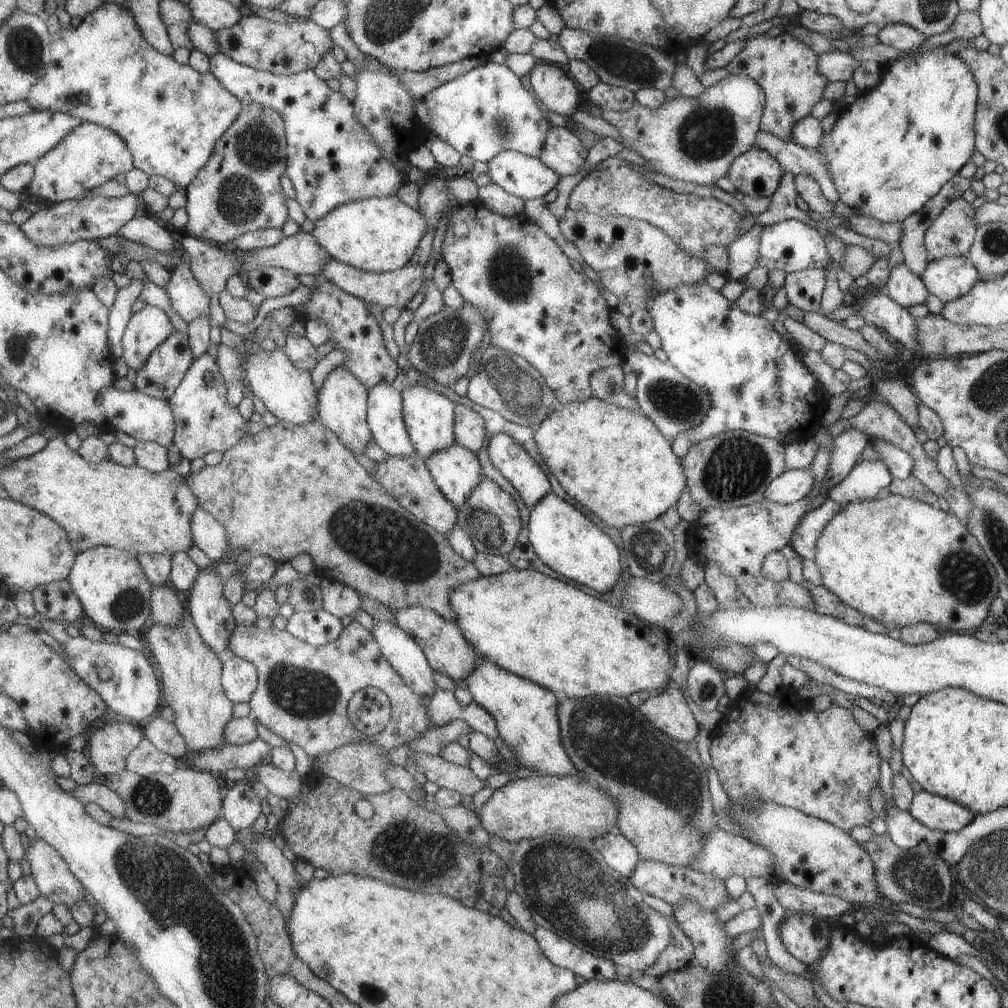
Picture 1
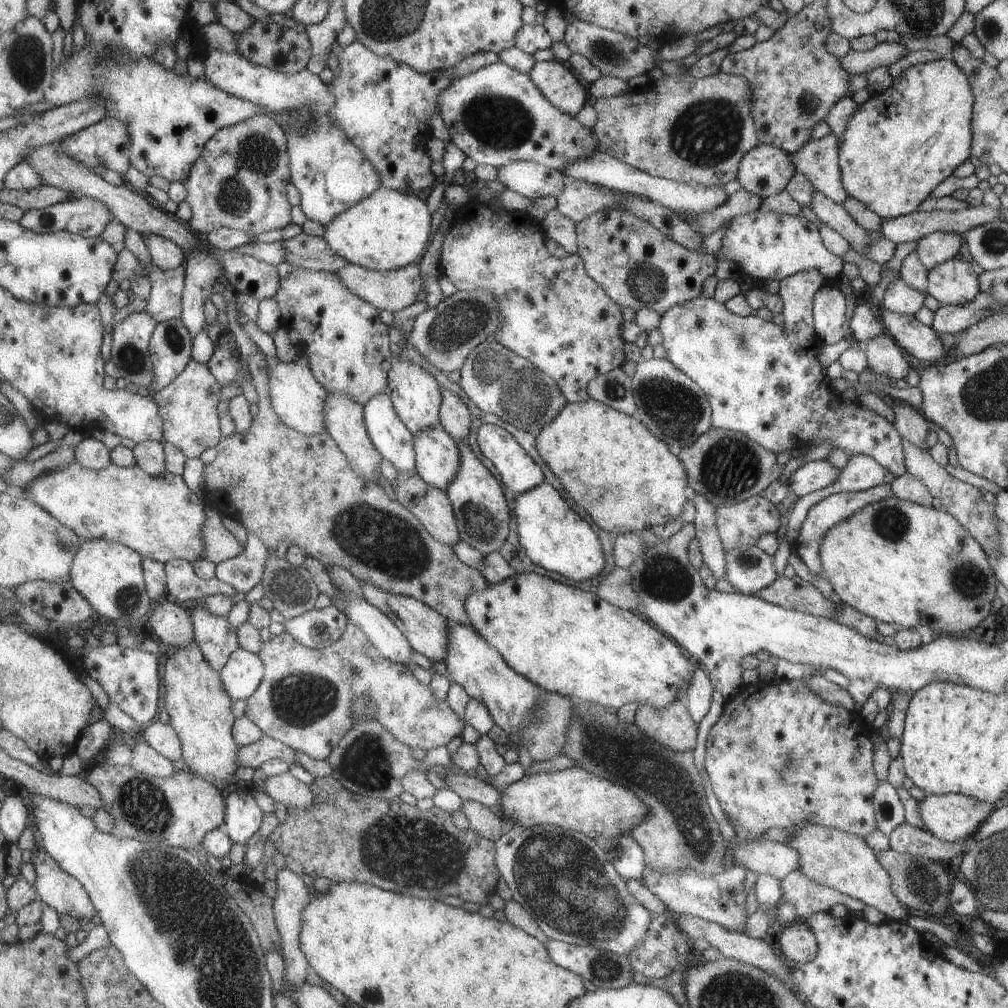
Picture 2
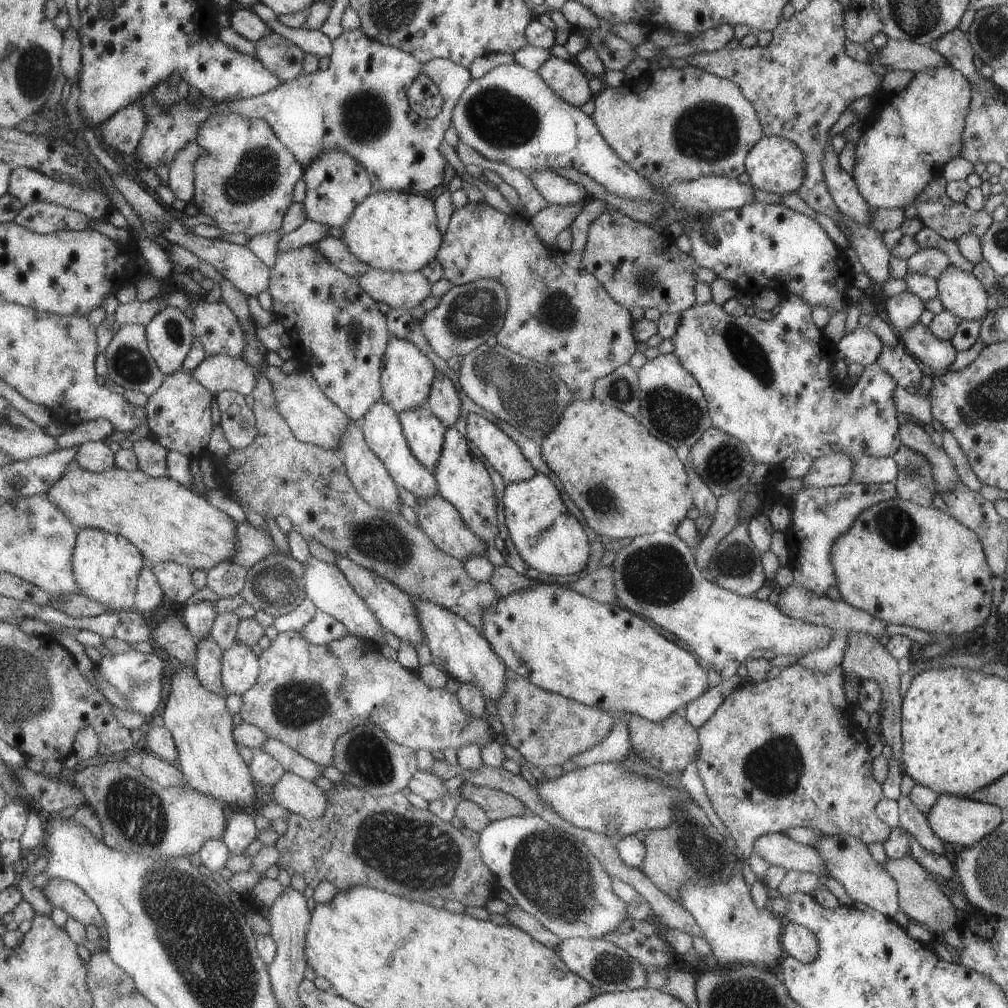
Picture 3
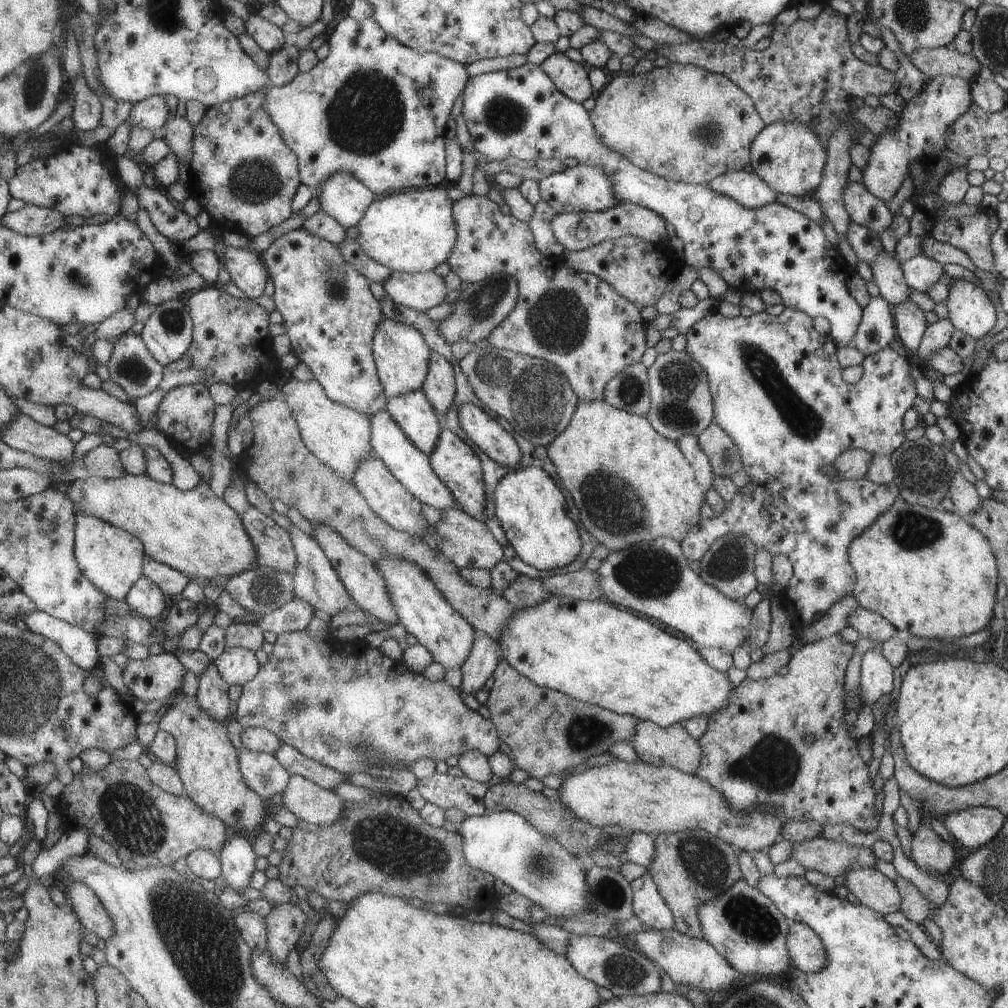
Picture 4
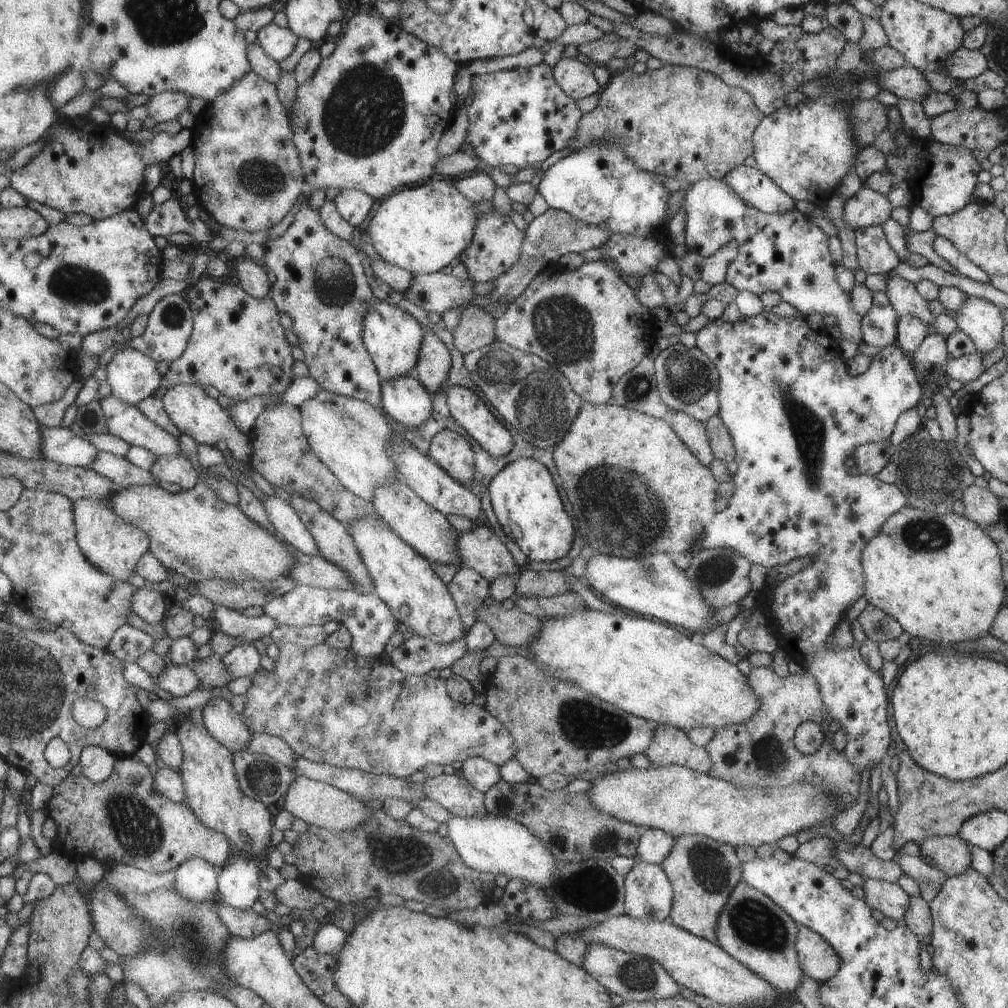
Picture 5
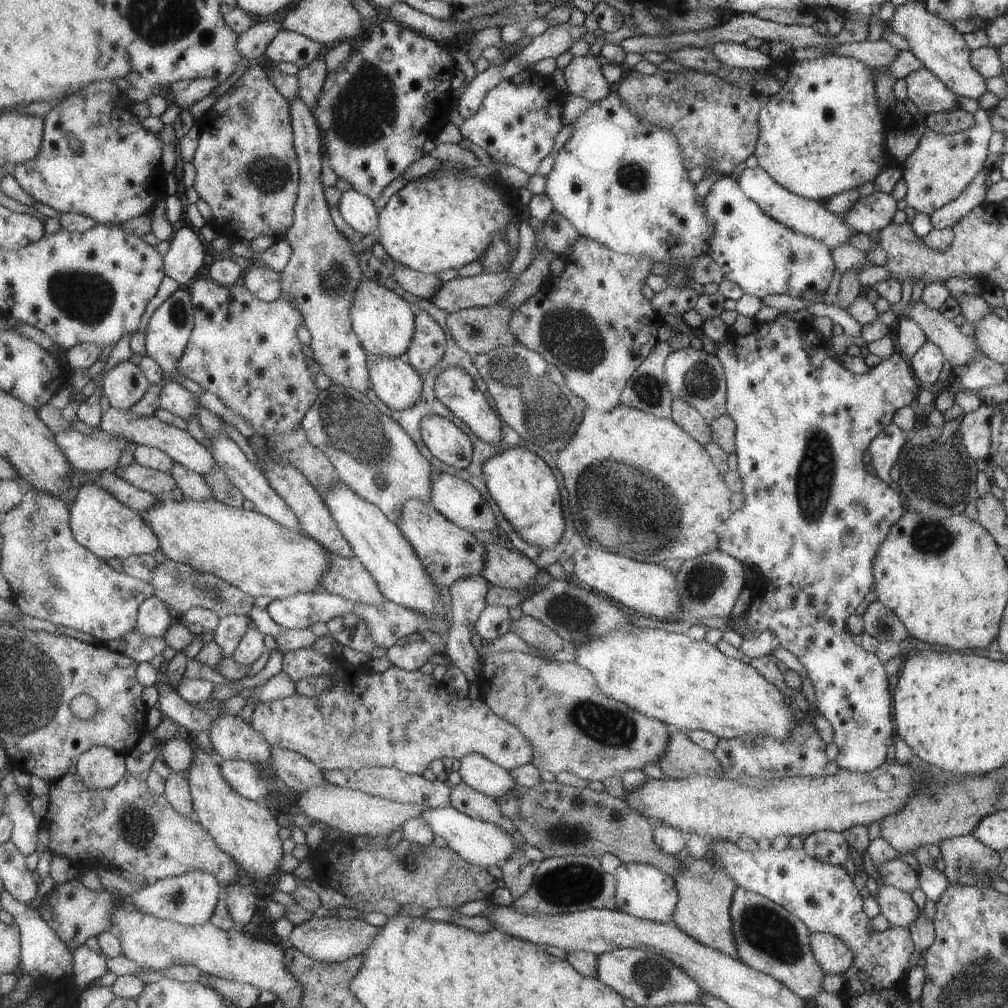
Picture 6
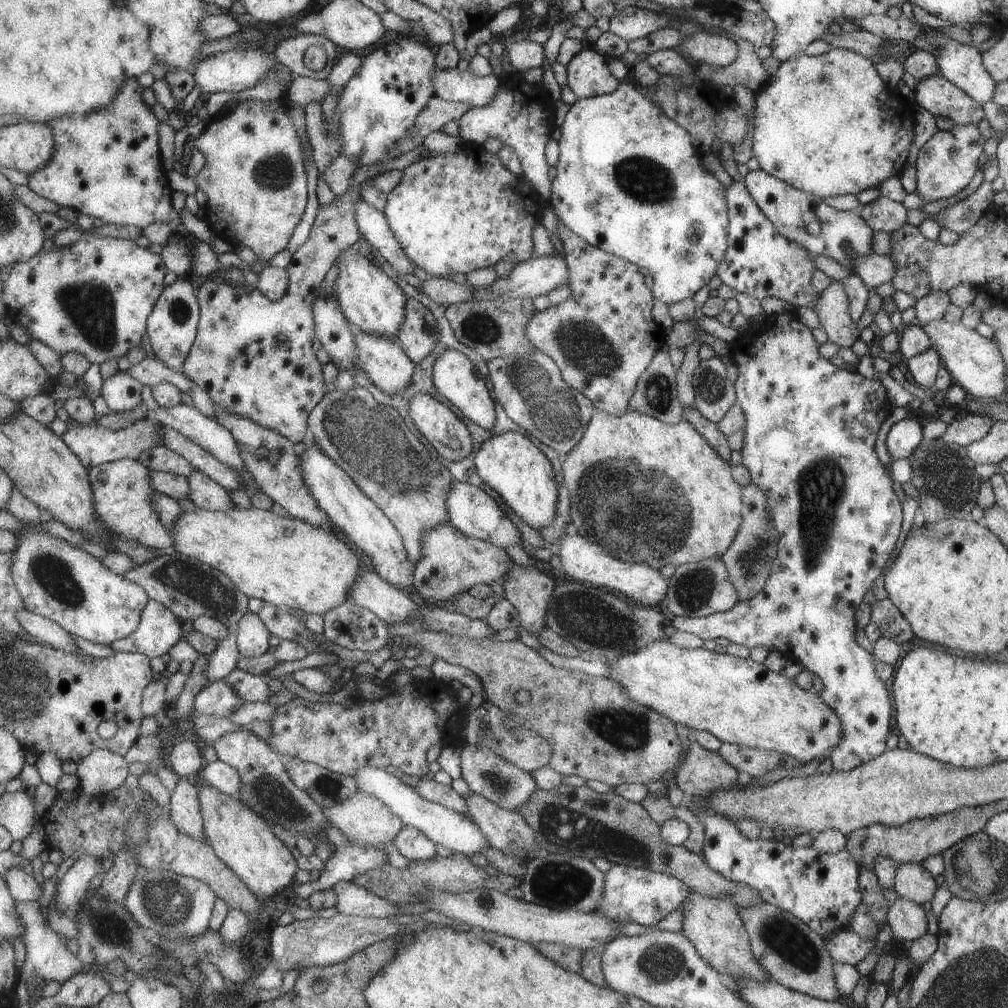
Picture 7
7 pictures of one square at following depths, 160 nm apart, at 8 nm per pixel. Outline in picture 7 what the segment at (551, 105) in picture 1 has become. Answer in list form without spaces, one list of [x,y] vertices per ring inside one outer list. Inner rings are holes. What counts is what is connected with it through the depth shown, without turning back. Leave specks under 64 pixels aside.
[[[593,47],[585,48],[571,57],[571,60],[566,64],[566,85],[571,89],[571,92],[575,93],[578,99],[608,95],[618,87],[618,80],[607,69],[608,61],[609,59],[597,52]]]

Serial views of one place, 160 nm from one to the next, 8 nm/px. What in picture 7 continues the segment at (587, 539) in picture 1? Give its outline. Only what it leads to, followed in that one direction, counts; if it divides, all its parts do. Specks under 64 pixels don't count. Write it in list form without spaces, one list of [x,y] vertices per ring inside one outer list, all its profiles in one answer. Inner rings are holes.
[[[509,431],[484,440],[473,456],[473,464],[479,478],[499,495],[510,514],[519,516],[534,529],[551,524],[558,501],[554,470],[551,470],[543,448],[526,434]]]

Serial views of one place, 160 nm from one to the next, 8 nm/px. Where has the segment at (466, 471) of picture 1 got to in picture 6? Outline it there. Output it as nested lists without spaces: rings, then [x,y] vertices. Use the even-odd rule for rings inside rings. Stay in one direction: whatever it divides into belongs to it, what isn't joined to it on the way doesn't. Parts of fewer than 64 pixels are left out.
[[[368,355],[370,388],[394,411],[413,406],[421,398],[422,377],[404,358]]]

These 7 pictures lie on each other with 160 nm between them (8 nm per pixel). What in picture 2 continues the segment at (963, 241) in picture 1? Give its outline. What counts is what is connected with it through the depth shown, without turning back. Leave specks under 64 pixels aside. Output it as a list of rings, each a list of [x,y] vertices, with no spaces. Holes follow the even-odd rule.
[[[935,231],[916,241],[914,251],[918,254],[919,262],[929,270],[959,254],[961,239],[962,237],[954,232]]]

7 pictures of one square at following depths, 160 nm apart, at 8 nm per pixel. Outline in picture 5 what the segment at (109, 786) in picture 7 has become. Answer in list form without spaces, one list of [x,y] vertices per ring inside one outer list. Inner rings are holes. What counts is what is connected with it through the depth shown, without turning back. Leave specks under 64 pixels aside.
[[[99,745],[87,747],[81,755],[82,773],[95,783],[105,782],[115,770],[119,756]]]

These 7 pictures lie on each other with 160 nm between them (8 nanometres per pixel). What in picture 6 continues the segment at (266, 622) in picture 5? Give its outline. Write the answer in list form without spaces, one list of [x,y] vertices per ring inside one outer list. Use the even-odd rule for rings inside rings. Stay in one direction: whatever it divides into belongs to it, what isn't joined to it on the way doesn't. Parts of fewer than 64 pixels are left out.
[[[230,614],[220,617],[219,626],[213,633],[215,641],[223,648],[225,656],[233,656],[250,628],[257,629],[257,626],[249,615]]]

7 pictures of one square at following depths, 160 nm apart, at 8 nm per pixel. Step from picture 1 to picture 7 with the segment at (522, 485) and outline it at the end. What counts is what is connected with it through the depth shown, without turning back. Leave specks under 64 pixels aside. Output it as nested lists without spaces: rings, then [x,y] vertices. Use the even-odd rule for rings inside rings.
[[[453,349],[444,350],[433,363],[432,385],[442,398],[453,405],[465,418],[486,431],[490,431],[494,427],[493,406],[495,404],[489,396],[478,370],[464,354]]]

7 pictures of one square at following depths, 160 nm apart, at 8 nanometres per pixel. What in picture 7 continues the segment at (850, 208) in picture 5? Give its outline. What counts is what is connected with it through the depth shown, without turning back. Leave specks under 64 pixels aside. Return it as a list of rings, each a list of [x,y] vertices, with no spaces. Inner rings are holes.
[[[879,195],[873,201],[857,208],[858,215],[872,230],[885,234],[893,232],[896,228],[906,223],[906,209],[897,201]]]

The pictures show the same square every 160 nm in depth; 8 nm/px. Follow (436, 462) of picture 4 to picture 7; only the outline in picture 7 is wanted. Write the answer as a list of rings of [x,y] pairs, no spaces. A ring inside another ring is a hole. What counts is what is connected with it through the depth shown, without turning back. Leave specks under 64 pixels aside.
[[[425,393],[416,394],[409,401],[408,415],[413,420],[417,430],[425,437],[425,440],[429,442],[436,454],[441,456],[441,458],[457,462],[457,460],[463,460],[471,452],[471,435],[467,427],[443,401],[432,399]]]

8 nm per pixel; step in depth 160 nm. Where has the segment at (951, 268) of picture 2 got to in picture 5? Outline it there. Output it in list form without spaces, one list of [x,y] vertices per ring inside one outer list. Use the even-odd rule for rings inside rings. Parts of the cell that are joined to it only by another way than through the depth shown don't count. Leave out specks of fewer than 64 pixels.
[[[967,295],[954,310],[953,320],[956,328],[971,338],[977,352],[986,353],[1002,342],[1001,311],[985,299]]]

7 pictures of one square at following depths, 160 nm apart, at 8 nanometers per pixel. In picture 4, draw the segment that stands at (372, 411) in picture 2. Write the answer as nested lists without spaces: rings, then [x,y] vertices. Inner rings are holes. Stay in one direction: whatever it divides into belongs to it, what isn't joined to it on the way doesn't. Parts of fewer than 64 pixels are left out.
[[[379,409],[374,415],[369,417],[370,435],[369,444],[372,453],[381,459],[385,468],[391,476],[411,494],[420,504],[426,504],[443,510],[455,507],[454,500],[439,477],[431,470],[430,460],[420,450],[417,450],[413,443],[403,434],[399,425],[391,418],[391,415],[383,409]]]

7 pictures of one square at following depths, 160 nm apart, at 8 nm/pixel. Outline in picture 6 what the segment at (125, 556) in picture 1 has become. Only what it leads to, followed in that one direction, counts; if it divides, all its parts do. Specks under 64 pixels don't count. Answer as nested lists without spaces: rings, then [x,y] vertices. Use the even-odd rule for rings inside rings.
[[[95,485],[84,486],[75,494],[71,528],[79,544],[91,549],[99,558],[119,558],[144,555],[159,550],[159,537],[142,519],[140,512],[129,508],[110,492]]]

